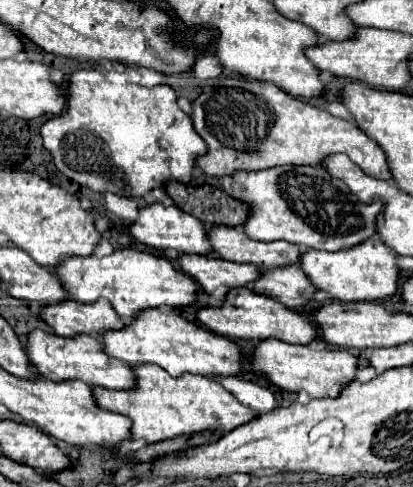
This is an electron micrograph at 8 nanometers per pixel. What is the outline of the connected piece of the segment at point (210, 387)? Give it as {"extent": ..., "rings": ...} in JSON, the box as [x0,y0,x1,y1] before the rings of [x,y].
{"extent":[92,365,256,443],"rings":[[[136,365],[132,367],[132,371],[136,375],[136,385],[132,389],[114,391],[106,387],[92,387],[92,395],[100,409],[120,413],[132,419],[132,427],[130,427],[132,439],[144,439],[146,443],[156,443],[162,439],[170,439],[174,435],[196,433],[214,427],[224,429],[226,433],[256,417],[252,409],[238,403],[212,377],[192,375],[192,373],[172,377],[158,365]]]}

